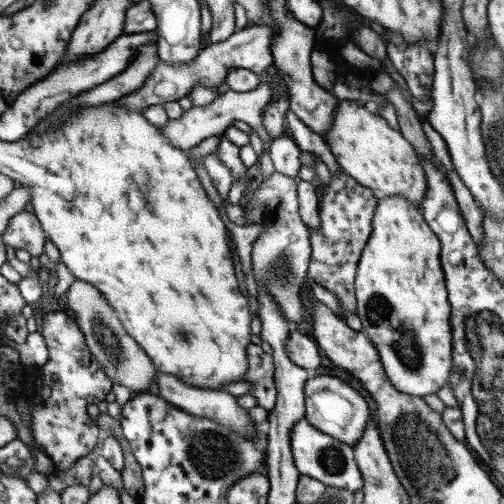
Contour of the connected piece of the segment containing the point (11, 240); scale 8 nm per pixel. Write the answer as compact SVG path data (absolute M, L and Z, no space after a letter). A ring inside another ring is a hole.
M22 210L12 216L11 222L2 236L7 245L28 250L34 259L45 254L47 238L48 236L42 228L42 222L34 211L27 212L27 210Z

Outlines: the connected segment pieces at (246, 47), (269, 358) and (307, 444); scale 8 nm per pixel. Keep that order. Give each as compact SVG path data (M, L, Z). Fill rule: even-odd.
M253 25L246 26L241 31L232 34L227 40L218 43L206 43L199 56L190 64L174 66L161 61L156 69L147 77L147 83L143 83L141 90L136 90L129 96L117 100L118 105L131 110L142 111L144 108L173 102L179 98L185 98L197 85L217 87L225 83L231 68L247 68L259 75L275 63L274 38L276 30L272 26Z
M250 346L250 370L243 381L252 382L250 394L257 400L257 404L271 412L278 401L278 389L275 382L276 364L274 356L263 351L261 346Z
M304 417L295 422L291 438L295 466L299 474L314 478L327 487L350 490L352 493L362 487L363 481L354 461L352 448L348 444L313 428Z

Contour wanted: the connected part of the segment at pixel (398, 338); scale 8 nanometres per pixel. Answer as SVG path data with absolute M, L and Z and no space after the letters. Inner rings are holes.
M381 197L376 199L374 213L371 217L371 234L361 251L358 266L357 278L354 282L354 294L357 298L358 309L355 315L359 318L362 331L366 334L369 342L373 344L377 358L380 360L384 373L389 382L403 394L414 397L425 396L425 394L436 394L440 386L447 385L449 376L453 376L454 366L451 357L451 329L449 328L449 304L445 289L445 280L440 265L440 242L435 233L428 227L423 220L422 211L411 201L403 197Z

